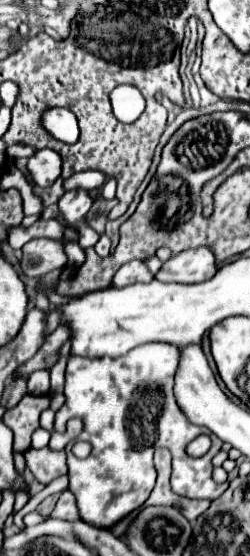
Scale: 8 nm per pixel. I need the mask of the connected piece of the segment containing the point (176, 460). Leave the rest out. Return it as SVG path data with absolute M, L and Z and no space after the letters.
M150 342L142 344L134 350L130 350L122 358L84 358L84 356L70 356L68 358L68 368L66 368L66 388L64 396L66 402L62 408L56 412L54 418L54 430L64 432L66 422L72 416L80 416L84 420L84 430L78 436L78 440L86 440L94 446L94 452L86 460L78 460L70 450L72 444L66 446L68 454L68 476L70 476L70 490L76 494L78 510L84 522L100 528L110 528L116 524L120 518L130 514L132 510L140 508L148 494L152 492L157 477L157 472L153 465L154 450L156 448L168 448L172 452L172 490L180 496L186 498L208 498L216 500L224 490L228 488L226 484L216 484L212 480L212 456L188 456L186 446L200 434L206 434L214 438L214 434L206 428L200 428L192 424L186 414L178 408L176 396L174 396L174 374L180 364L180 348L174 344L166 342Z

